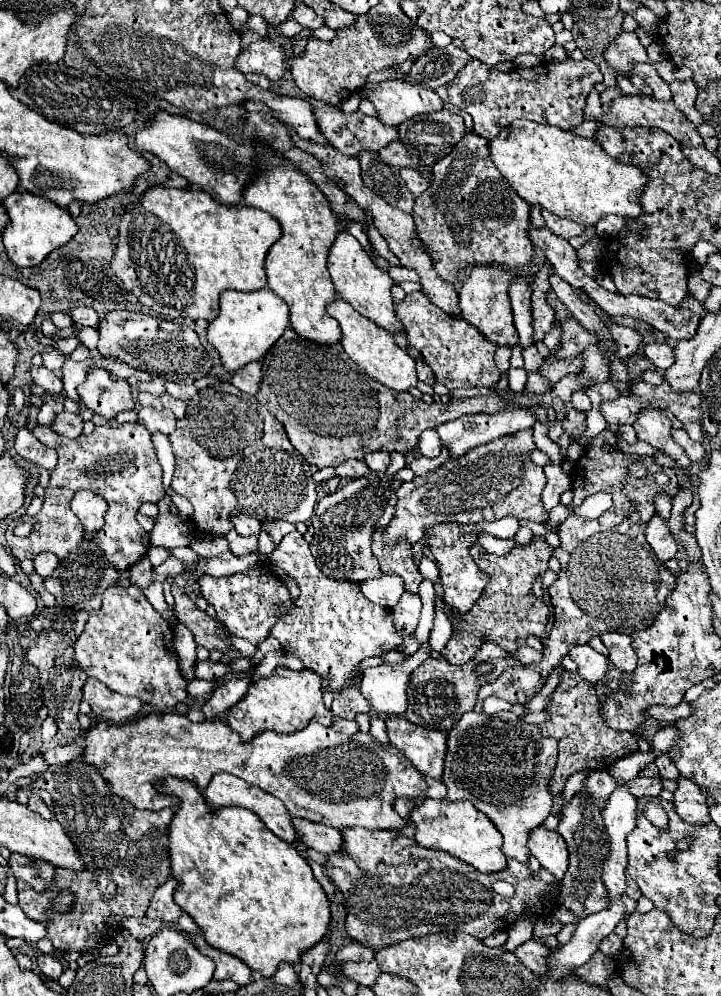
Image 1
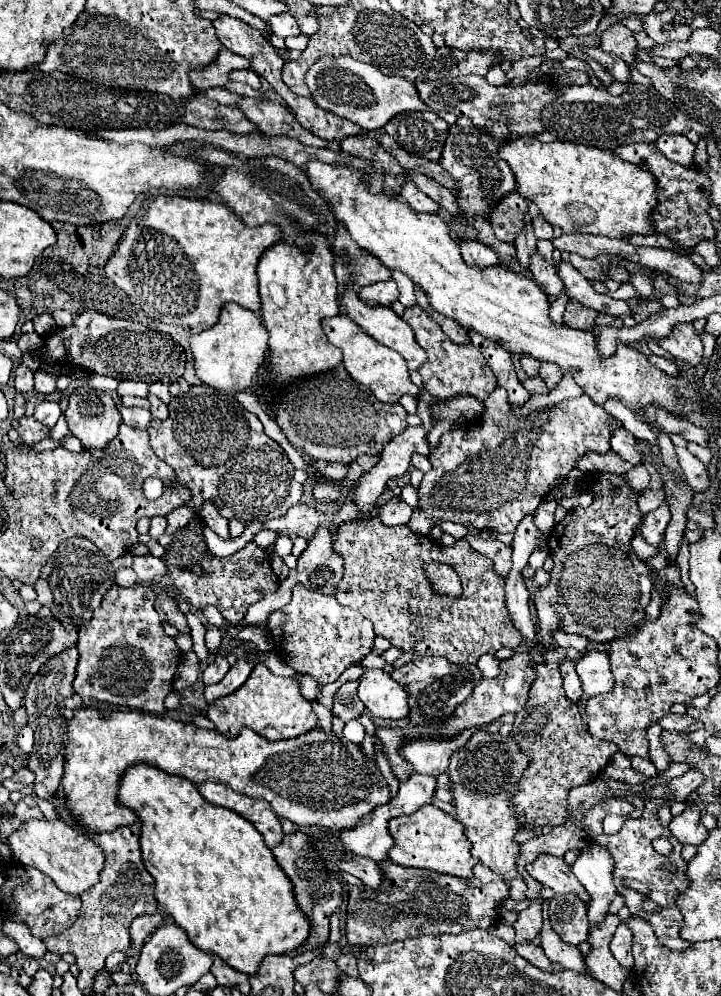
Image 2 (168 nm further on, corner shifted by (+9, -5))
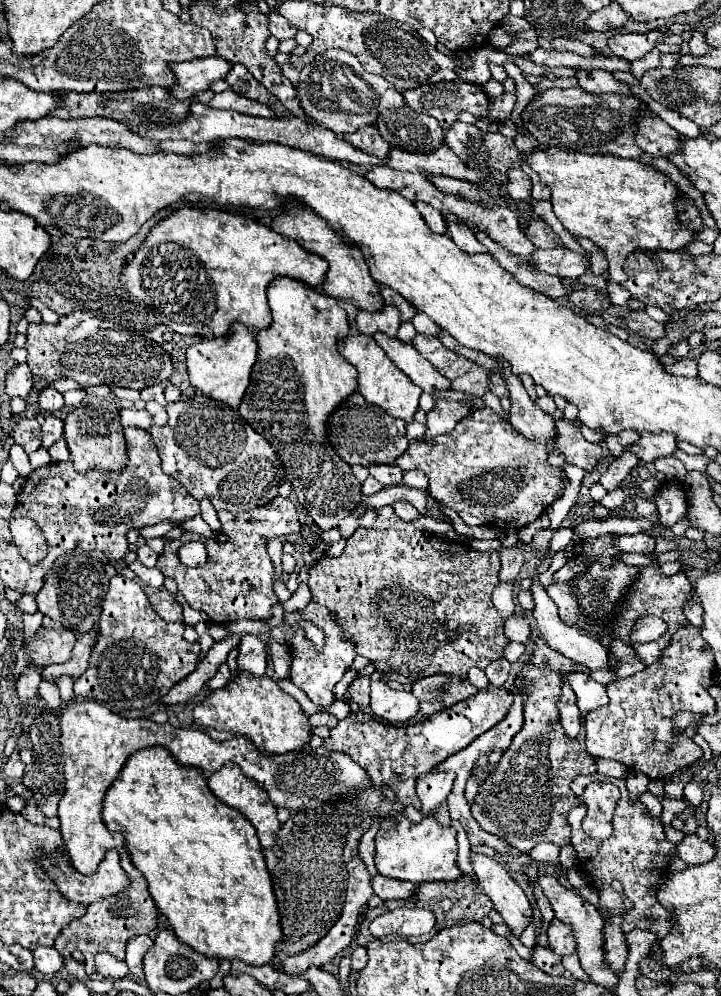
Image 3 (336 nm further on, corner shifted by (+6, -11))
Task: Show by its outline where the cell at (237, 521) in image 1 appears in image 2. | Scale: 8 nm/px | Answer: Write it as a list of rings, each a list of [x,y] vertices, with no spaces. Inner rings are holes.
[[[204,502],[204,504],[202,504],[200,514],[202,514],[204,524],[206,524],[212,532],[216,532],[218,536],[222,536],[224,540],[232,538],[232,536],[230,536],[230,532],[228,532],[228,520],[220,516],[218,508],[216,508],[212,502]]]

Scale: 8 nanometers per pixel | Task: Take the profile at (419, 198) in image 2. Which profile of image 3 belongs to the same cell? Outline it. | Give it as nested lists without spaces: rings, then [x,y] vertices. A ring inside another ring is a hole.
[[[415,204],[415,208],[417,208],[419,214],[423,216],[425,224],[431,228],[431,232],[435,232],[435,234],[447,234],[447,226],[445,226],[445,222],[443,222],[441,212],[437,212],[435,208],[429,208],[427,204]]]

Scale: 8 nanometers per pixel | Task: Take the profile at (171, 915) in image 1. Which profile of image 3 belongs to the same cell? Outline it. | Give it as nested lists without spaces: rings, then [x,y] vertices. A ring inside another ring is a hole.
[[[135,936],[133,940],[129,940],[127,944],[127,966],[129,972],[135,980],[143,980],[143,956],[147,954],[147,950],[153,946],[153,940],[149,936]]]

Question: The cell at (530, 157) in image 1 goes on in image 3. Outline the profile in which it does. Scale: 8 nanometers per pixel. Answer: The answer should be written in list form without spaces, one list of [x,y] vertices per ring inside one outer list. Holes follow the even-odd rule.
[[[547,148],[529,154],[527,162],[541,176],[541,182],[551,188],[553,212],[561,224],[571,234],[593,240],[605,252],[611,282],[627,280],[623,262],[633,250],[683,250],[695,238],[693,230],[683,228],[677,218],[675,202],[683,192],[669,176],[647,168],[639,160]]]

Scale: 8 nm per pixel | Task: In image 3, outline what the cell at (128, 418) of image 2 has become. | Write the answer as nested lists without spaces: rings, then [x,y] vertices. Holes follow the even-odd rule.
[[[125,408],[119,412],[121,414],[121,424],[123,428],[129,428],[129,426],[137,426],[137,428],[143,428],[143,430],[149,430],[153,426],[151,422],[151,416],[147,410],[139,410],[139,408]]]

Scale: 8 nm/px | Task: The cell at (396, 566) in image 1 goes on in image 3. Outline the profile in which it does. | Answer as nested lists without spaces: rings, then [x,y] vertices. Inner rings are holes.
[[[385,506],[385,508],[377,510],[377,520],[373,522],[373,526],[359,528],[347,540],[347,546],[345,546],[345,550],[343,550],[343,554],[339,558],[331,558],[329,560],[325,556],[323,560],[319,560],[319,564],[315,568],[309,570],[309,582],[307,582],[307,586],[311,590],[311,602],[325,606],[333,614],[333,618],[341,624],[343,634],[355,644],[355,654],[357,656],[367,658],[375,666],[375,670],[381,672],[387,680],[399,682],[403,686],[411,686],[419,678],[427,678],[427,676],[433,676],[433,674],[453,674],[453,676],[459,676],[459,678],[467,678],[467,670],[469,668],[477,666],[477,668],[485,670],[493,660],[499,660],[503,656],[503,648],[507,646],[509,640],[507,640],[507,636],[503,632],[503,618],[497,614],[497,610],[495,610],[495,606],[491,602],[491,594],[493,594],[495,586],[499,584],[499,578],[497,578],[499,570],[501,570],[499,552],[495,552],[495,550],[479,552],[479,550],[469,548],[469,544],[461,544],[457,540],[449,540],[445,536],[419,530],[413,524],[403,522],[395,514],[393,506]]]

